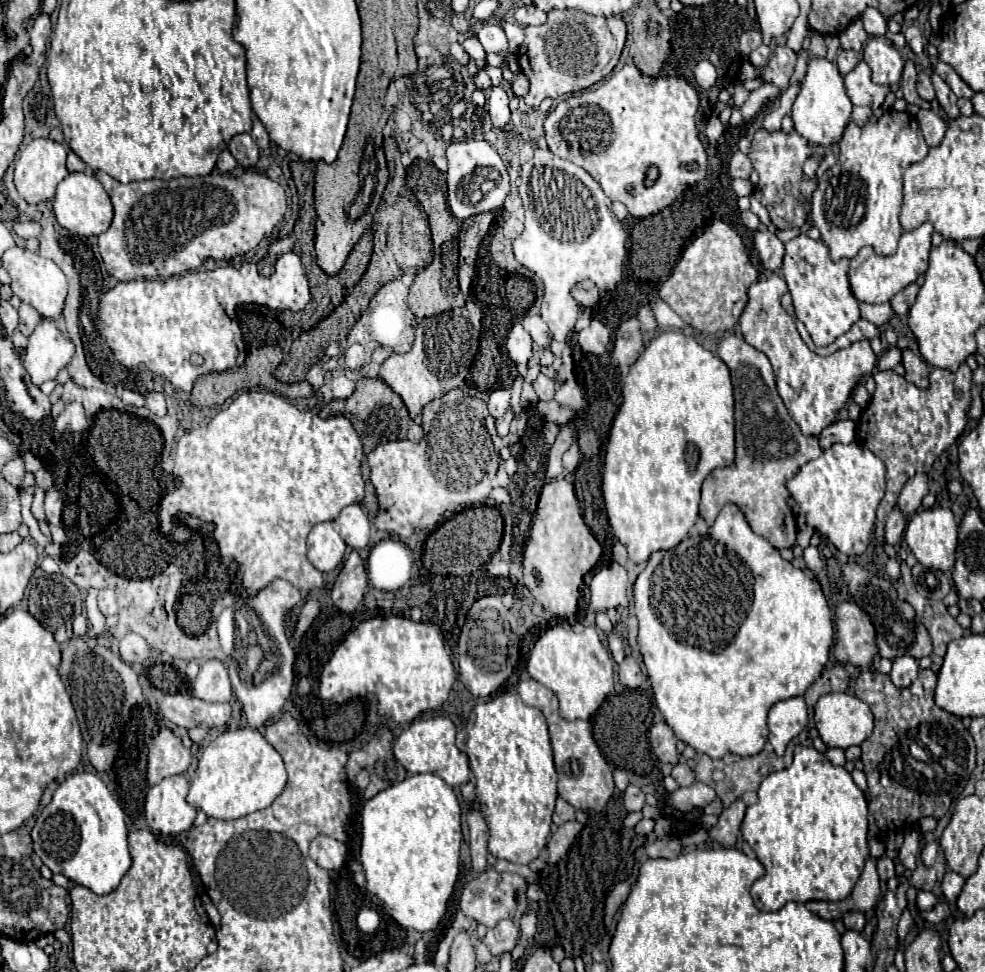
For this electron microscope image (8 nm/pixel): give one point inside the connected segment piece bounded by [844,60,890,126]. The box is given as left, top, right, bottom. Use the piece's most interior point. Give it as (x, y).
(866, 96)

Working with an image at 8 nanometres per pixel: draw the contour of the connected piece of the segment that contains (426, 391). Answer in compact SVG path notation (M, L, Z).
M474 302L440 316L424 318L416 328L412 348L406 354L392 354L380 366L380 378L402 398L410 418L416 418L428 402L442 398L448 390L464 384L464 378L478 352L480 320L482 310Z

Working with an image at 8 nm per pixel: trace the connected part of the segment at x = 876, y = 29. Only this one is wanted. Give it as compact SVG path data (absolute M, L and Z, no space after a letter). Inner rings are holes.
M876 8L864 10L862 22L864 22L864 30L870 36L884 36L886 34L886 18Z

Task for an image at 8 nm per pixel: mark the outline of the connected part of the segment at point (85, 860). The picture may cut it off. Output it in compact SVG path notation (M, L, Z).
M72 772L56 788L52 802L40 812L32 828L34 852L52 870L96 894L112 892L128 872L132 860L126 842L124 810L100 780L90 772Z

